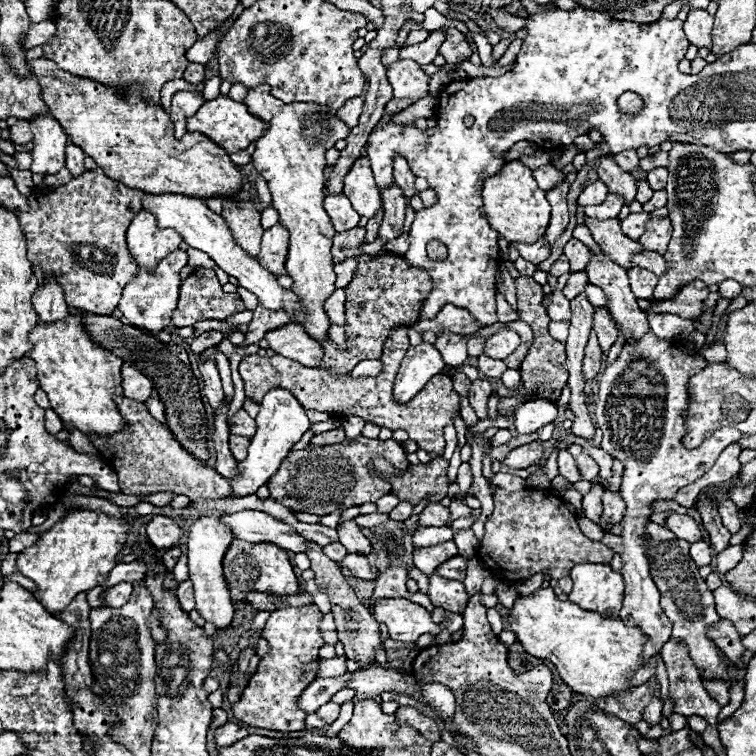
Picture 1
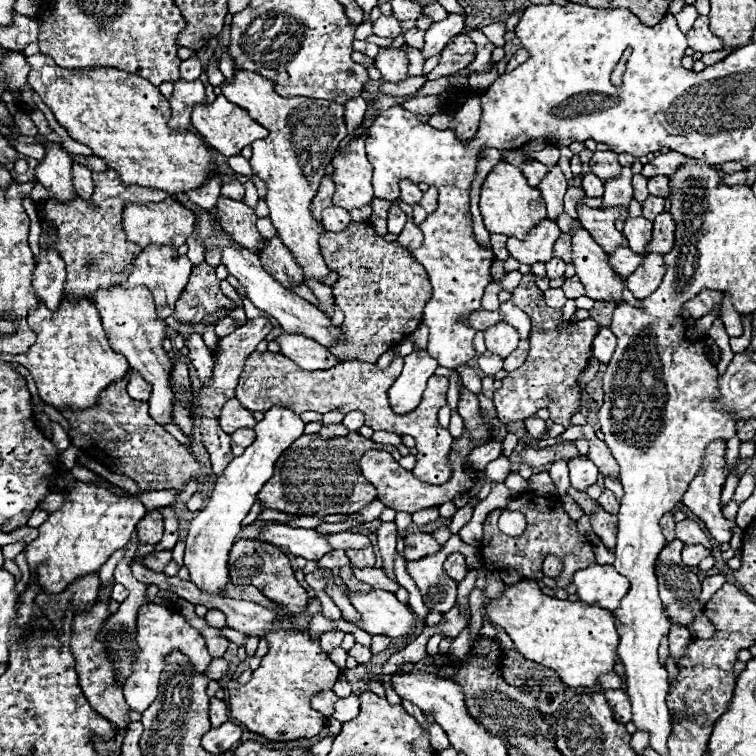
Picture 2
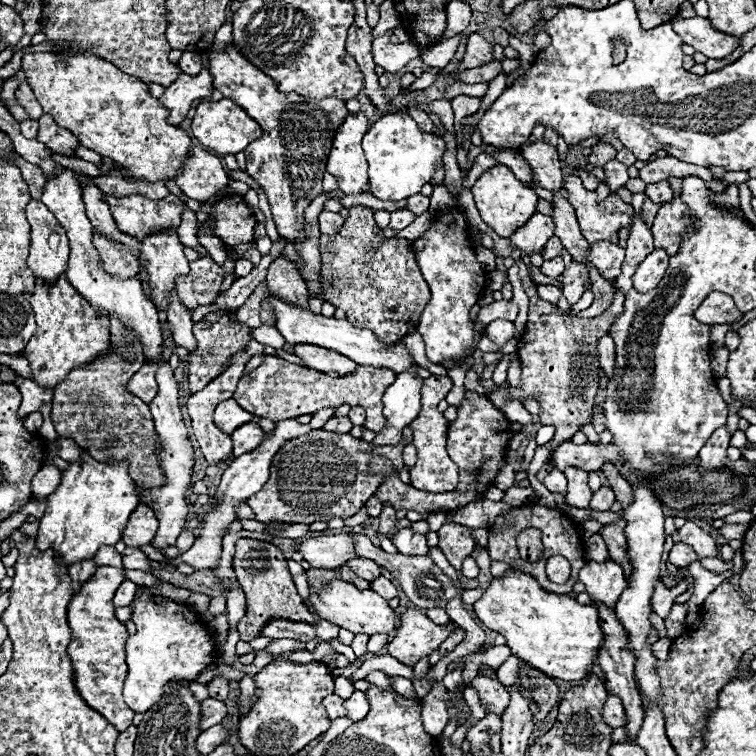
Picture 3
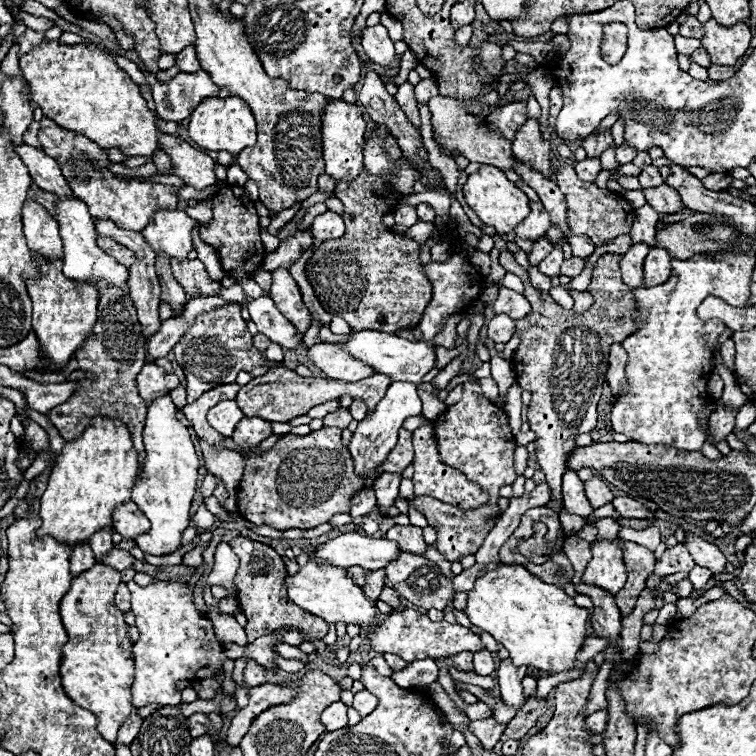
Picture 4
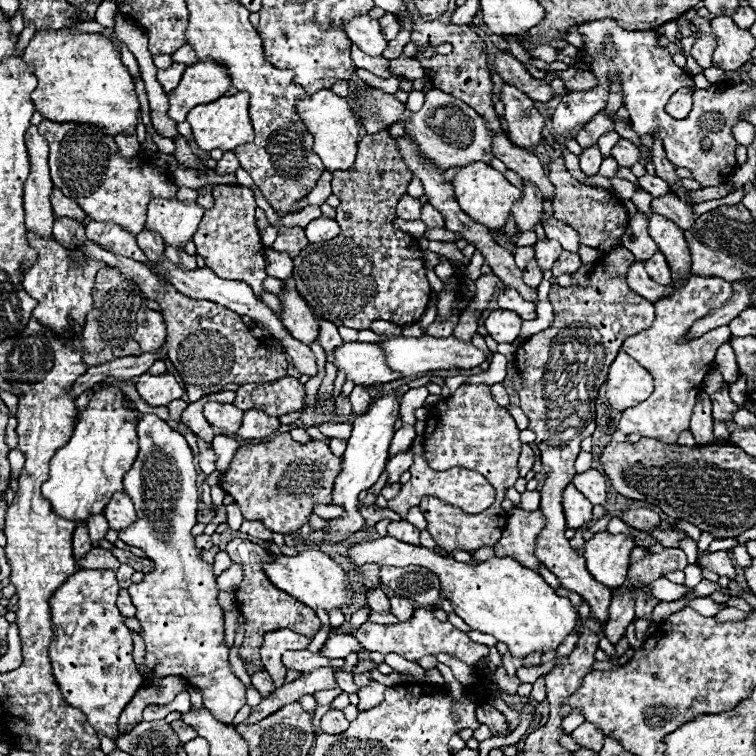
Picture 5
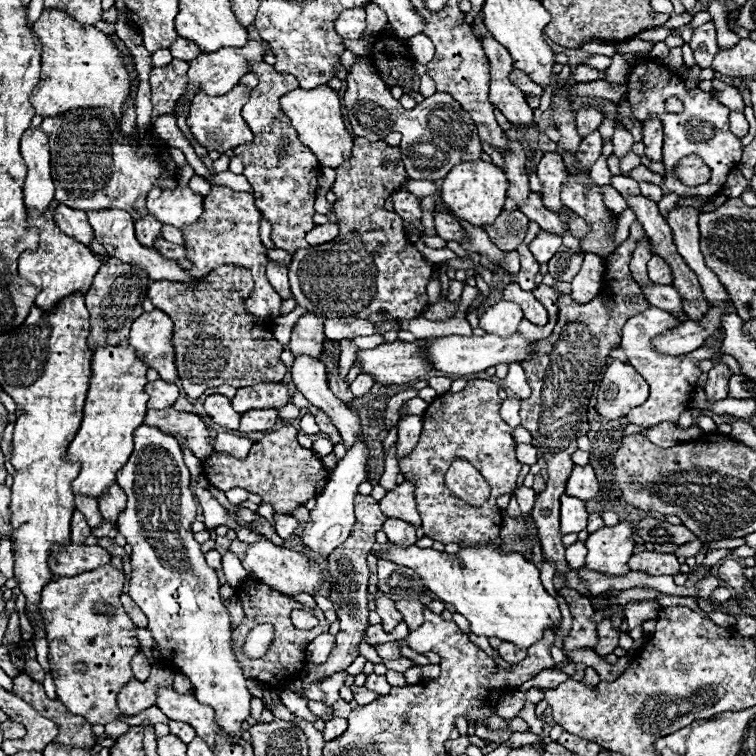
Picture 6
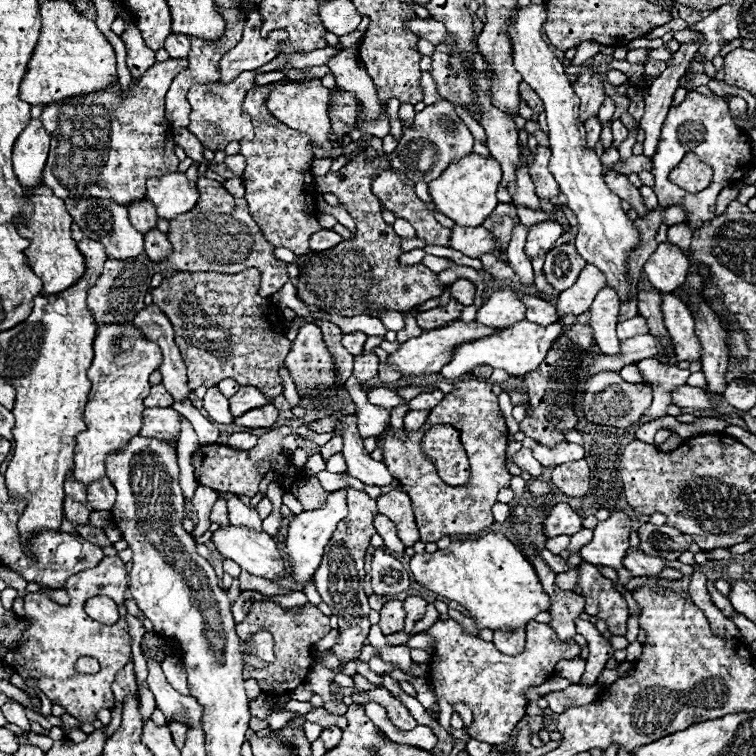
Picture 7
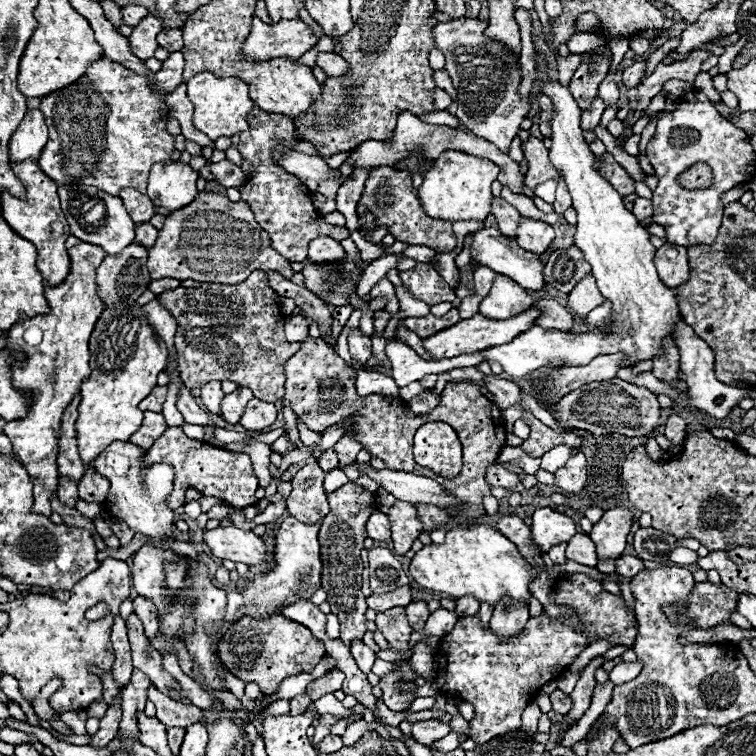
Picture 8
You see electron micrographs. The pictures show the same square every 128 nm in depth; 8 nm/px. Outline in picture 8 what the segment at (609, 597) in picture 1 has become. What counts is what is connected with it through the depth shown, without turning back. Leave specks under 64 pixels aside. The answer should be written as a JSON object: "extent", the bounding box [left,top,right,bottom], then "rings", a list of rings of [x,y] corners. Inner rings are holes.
{"extent":[590,508,632,560],"rings":[[[610,508],[602,520],[594,524],[590,538],[596,544],[598,560],[616,560],[626,548],[626,536],[632,526],[632,512],[628,508]]]}

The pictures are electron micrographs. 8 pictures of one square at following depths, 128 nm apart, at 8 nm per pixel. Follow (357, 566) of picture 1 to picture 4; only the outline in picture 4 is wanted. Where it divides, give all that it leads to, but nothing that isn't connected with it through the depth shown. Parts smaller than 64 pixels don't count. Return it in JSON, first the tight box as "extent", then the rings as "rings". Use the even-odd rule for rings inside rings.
{"extent":[380,586,402,608],"rings":[[[384,586],[384,588],[382,588],[380,600],[382,600],[382,602],[386,602],[386,604],[390,604],[392,608],[398,608],[398,606],[402,606],[402,602],[400,602],[400,598],[398,598],[396,590],[394,590],[394,588],[390,588],[390,586]]]}

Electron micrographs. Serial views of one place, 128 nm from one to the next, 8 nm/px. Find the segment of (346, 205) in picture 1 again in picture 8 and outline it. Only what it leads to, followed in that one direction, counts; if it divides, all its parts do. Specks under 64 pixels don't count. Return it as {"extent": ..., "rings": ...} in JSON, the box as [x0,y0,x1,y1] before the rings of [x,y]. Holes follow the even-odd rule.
{"extent":[308,236,346,264],"rings":[[[318,236],[308,246],[308,260],[310,262],[318,262],[318,264],[336,262],[336,260],[342,260],[342,256],[346,256],[346,252],[342,250],[340,242],[330,236]]]}

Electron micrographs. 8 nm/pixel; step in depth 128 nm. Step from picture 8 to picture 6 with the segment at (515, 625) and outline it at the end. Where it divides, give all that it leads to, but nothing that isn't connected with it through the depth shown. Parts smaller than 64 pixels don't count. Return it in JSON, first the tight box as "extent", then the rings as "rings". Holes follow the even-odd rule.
{"extent":[498,642,526,664],"rings":[[[502,642],[498,646],[498,652],[510,664],[518,664],[526,656],[526,650],[518,650],[518,648],[514,648],[514,644],[506,644],[506,642]]]}

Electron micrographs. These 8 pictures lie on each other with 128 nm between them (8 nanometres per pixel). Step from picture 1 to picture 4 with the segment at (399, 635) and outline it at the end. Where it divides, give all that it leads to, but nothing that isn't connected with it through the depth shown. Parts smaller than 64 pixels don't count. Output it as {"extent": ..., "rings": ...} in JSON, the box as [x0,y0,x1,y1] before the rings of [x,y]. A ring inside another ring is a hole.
{"extent":[286,556,378,628],"rings":[[[312,556],[306,566],[300,568],[296,576],[286,576],[286,588],[288,596],[294,604],[304,608],[310,614],[316,614],[324,618],[328,624],[344,622],[344,624],[356,624],[360,628],[372,628],[378,624],[378,608],[372,600],[366,598],[360,586],[354,584],[354,580],[346,574],[342,568],[332,568],[332,566],[318,566]]]}

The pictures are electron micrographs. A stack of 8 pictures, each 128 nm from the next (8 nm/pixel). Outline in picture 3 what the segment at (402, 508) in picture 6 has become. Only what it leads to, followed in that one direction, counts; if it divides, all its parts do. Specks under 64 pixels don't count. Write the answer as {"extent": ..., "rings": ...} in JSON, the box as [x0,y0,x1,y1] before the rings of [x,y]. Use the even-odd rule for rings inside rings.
{"extent":[410,375,458,492],"rings":[[[431,375],[424,380],[421,390],[422,409],[420,414],[410,422],[413,432],[414,446],[418,448],[418,460],[414,468],[410,470],[410,484],[418,490],[426,492],[450,492],[458,486],[458,466],[450,460],[446,454],[446,432],[448,432],[448,420],[438,412],[438,402],[446,398],[446,394],[452,388],[452,380],[448,376]]]}

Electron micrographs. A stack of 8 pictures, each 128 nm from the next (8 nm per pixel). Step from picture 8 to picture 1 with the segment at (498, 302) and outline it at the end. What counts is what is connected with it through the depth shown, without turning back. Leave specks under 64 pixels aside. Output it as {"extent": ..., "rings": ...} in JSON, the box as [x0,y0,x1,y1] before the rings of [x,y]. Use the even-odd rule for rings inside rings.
{"extent":[484,330,520,360],"rings":[[[500,330],[484,344],[484,354],[496,360],[504,360],[520,346],[520,336],[514,330]]]}

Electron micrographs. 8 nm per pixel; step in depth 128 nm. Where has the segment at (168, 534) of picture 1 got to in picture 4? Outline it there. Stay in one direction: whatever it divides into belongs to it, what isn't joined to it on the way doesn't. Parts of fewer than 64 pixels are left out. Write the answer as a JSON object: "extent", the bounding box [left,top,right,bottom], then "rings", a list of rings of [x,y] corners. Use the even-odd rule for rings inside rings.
{"extent":[114,502,150,538],"rings":[[[128,502],[118,506],[118,510],[114,512],[114,530],[122,534],[122,538],[134,538],[150,530],[150,520],[134,502]]]}

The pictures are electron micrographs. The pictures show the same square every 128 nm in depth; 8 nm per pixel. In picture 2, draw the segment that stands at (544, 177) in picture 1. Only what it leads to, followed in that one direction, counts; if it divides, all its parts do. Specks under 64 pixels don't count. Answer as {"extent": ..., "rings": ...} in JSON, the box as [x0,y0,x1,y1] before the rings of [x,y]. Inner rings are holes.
{"extent":[522,160,548,186],"rings":[[[530,160],[530,162],[522,164],[522,172],[524,172],[524,176],[526,176],[530,186],[538,186],[544,180],[544,176],[546,176],[548,166],[538,162],[538,160]]]}

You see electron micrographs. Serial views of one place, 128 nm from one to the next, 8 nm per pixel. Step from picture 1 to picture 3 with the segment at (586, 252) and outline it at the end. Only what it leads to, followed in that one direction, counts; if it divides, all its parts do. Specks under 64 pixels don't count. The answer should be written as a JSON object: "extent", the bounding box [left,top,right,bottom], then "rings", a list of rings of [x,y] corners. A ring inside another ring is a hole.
{"extent":[542,236,562,260],"rings":[[[552,236],[552,238],[548,240],[548,244],[546,244],[542,256],[544,256],[544,260],[552,260],[552,258],[560,256],[560,252],[562,252],[562,242],[560,242],[558,236]]]}

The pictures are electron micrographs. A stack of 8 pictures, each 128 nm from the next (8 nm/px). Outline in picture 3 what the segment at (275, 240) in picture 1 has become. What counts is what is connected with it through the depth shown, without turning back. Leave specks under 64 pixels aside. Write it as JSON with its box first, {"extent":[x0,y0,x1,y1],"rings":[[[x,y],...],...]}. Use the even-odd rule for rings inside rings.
{"extent":[266,256,308,308],"rings":[[[278,256],[268,268],[266,284],[270,294],[274,292],[274,296],[278,296],[280,300],[302,308],[308,306],[308,286],[294,262]]]}

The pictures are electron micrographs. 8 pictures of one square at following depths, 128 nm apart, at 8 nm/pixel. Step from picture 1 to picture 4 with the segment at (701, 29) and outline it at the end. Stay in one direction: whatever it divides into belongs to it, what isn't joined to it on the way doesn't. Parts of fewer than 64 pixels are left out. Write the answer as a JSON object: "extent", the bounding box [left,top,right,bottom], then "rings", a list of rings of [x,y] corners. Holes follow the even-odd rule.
{"extent":[702,18,750,66],"rings":[[[712,18],[702,24],[704,36],[702,46],[710,54],[712,64],[734,66],[736,60],[750,48],[750,28],[748,24],[734,24],[734,26],[720,26]]]}

